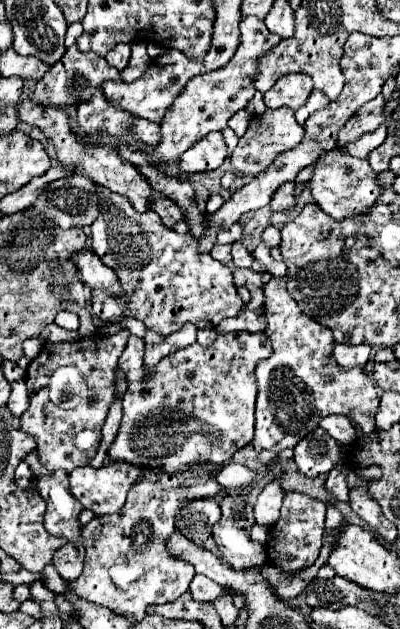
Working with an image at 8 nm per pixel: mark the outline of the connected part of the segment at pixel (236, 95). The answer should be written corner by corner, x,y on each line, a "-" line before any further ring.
249,16
241,22
241,44
231,58
231,62
215,72
201,74
189,84
185,84
185,90
173,104
167,108
167,114
161,122
161,144
155,146
155,158
159,162
179,158
185,150
189,150
193,144
197,144
203,136
207,136
213,130
223,130
229,122
229,118
247,106
247,102
255,94
253,80
257,78
257,64
259,58
265,56
265,52
271,52
281,42
279,36
273,36
263,20
257,20
255,16

